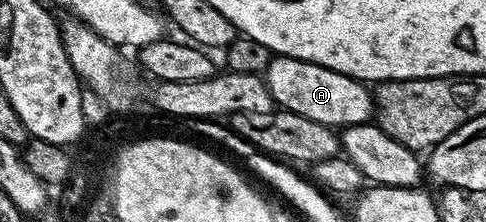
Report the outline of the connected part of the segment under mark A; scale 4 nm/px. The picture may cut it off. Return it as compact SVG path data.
M276 55L268 64L268 70L262 74L262 78L279 108L306 115L306 119L314 119L314 123L347 127L367 125L373 120L374 97L369 86L338 71L330 71L318 63Z

